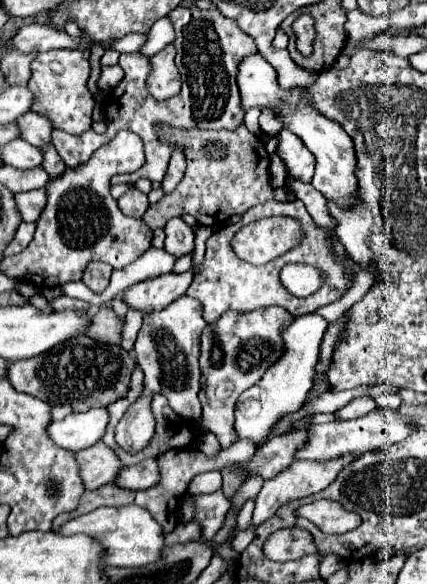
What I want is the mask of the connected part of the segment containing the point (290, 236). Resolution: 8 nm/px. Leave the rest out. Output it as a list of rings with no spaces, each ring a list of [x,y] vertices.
[[[271,216],[271,218],[263,218],[257,220],[253,224],[243,226],[237,236],[233,238],[233,250],[241,260],[273,260],[281,254],[285,254],[289,248],[299,246],[303,240],[303,228],[295,218],[287,218],[287,216]]]

